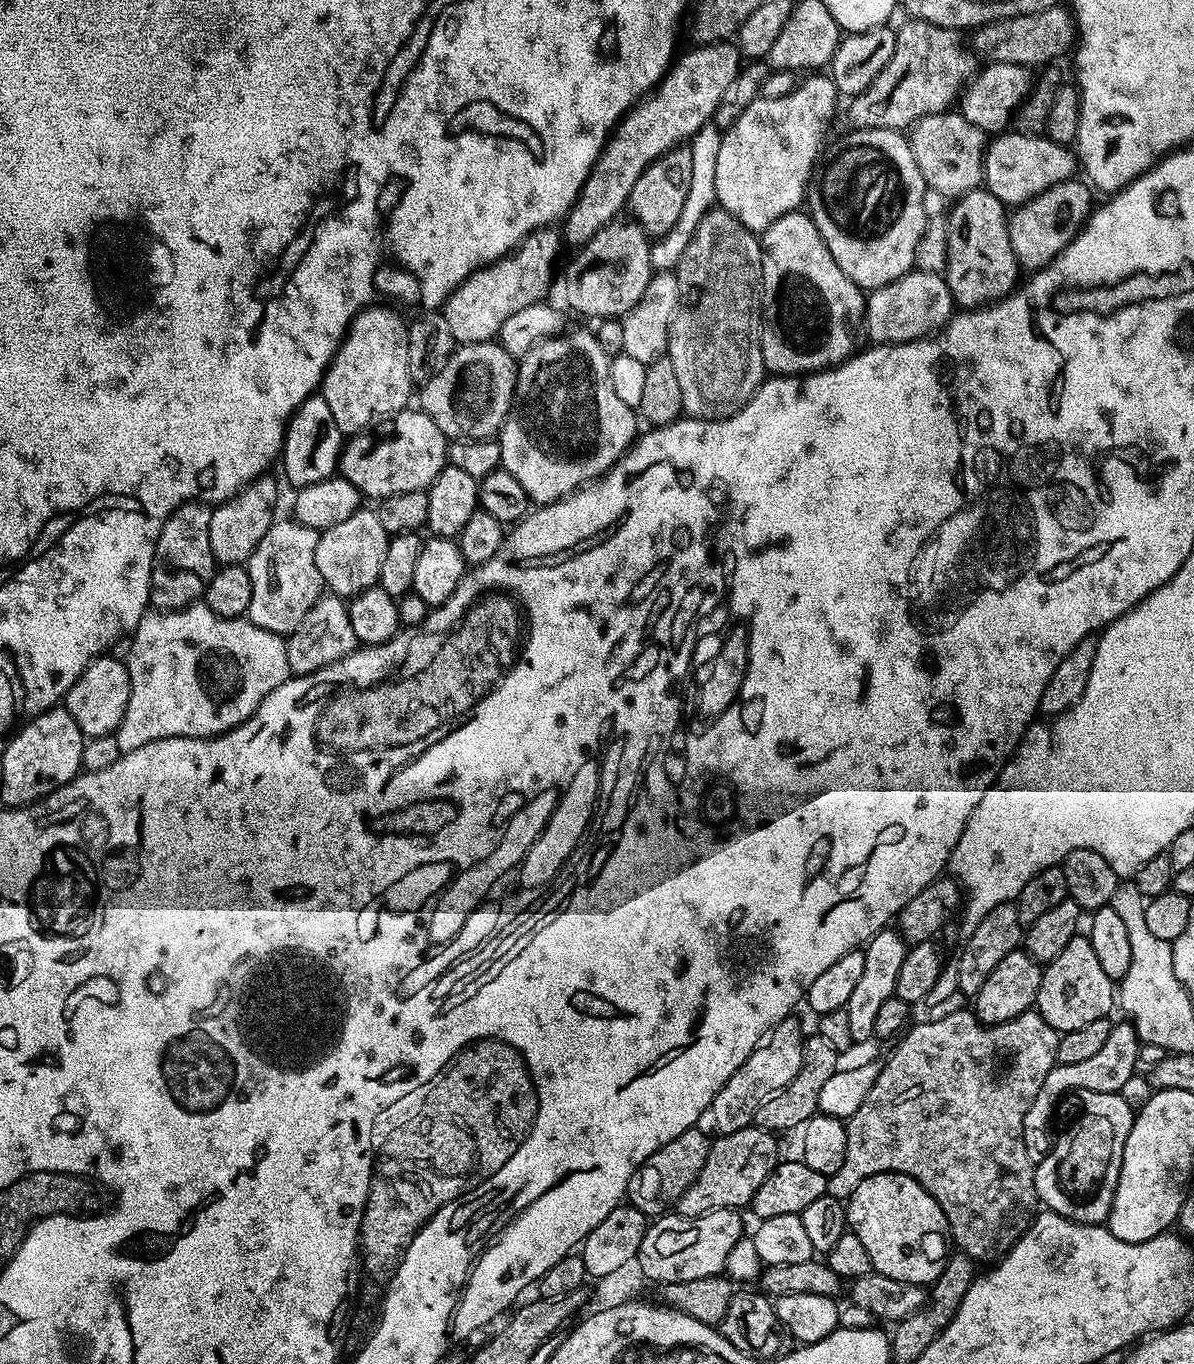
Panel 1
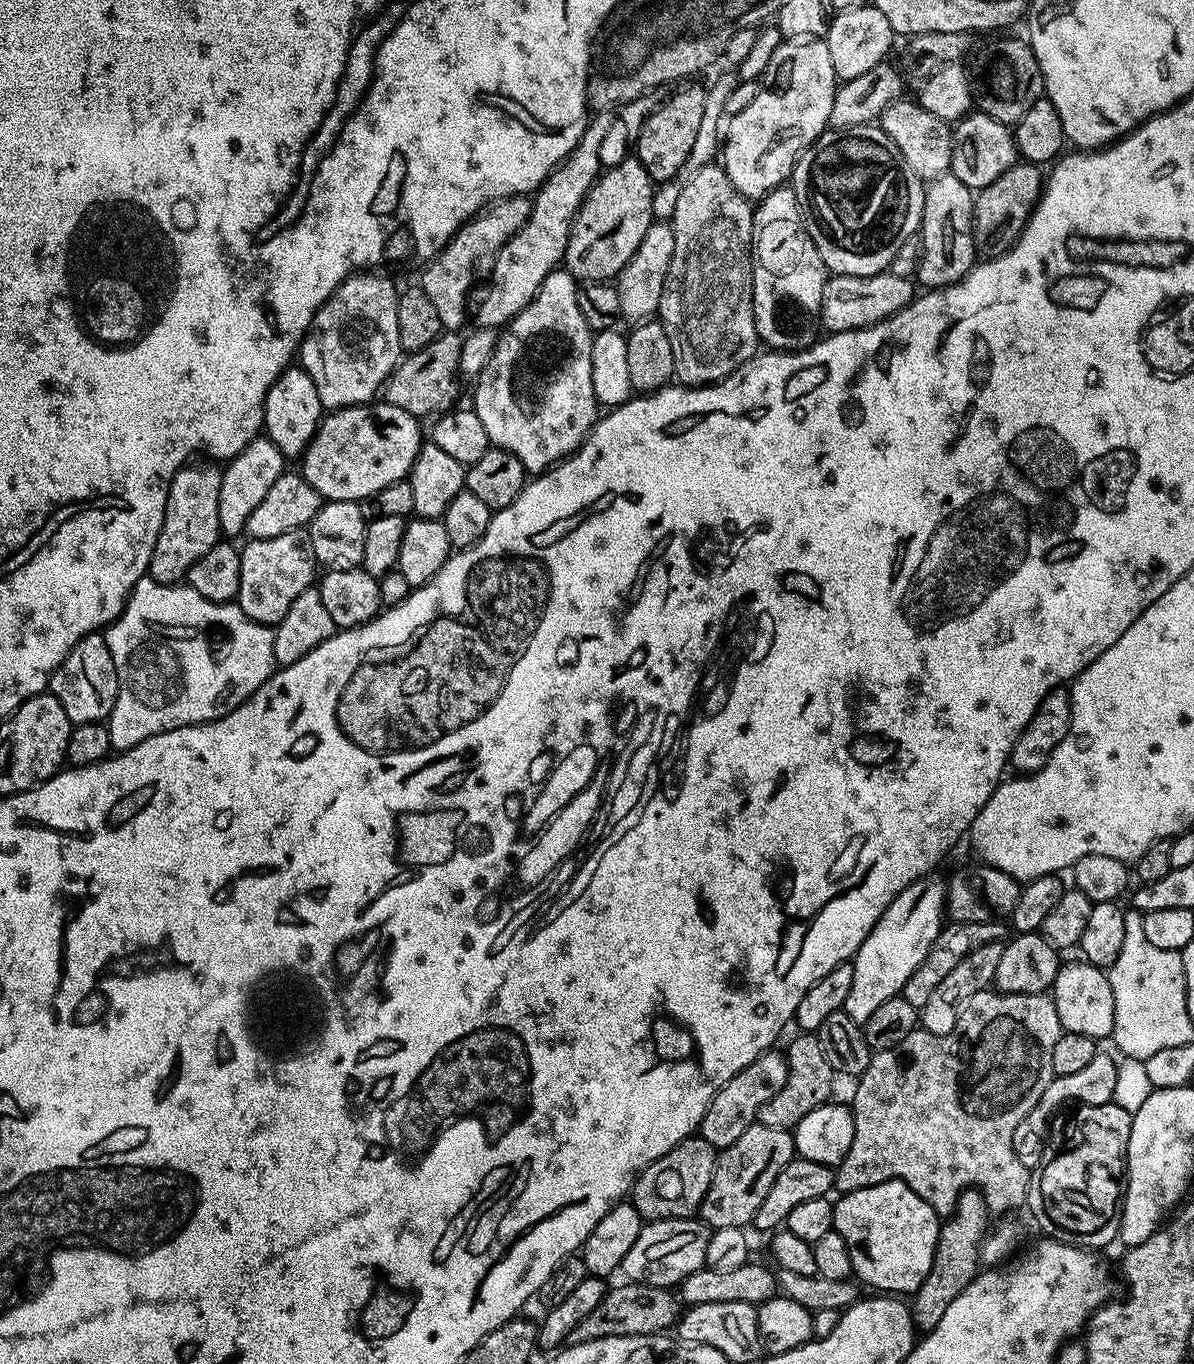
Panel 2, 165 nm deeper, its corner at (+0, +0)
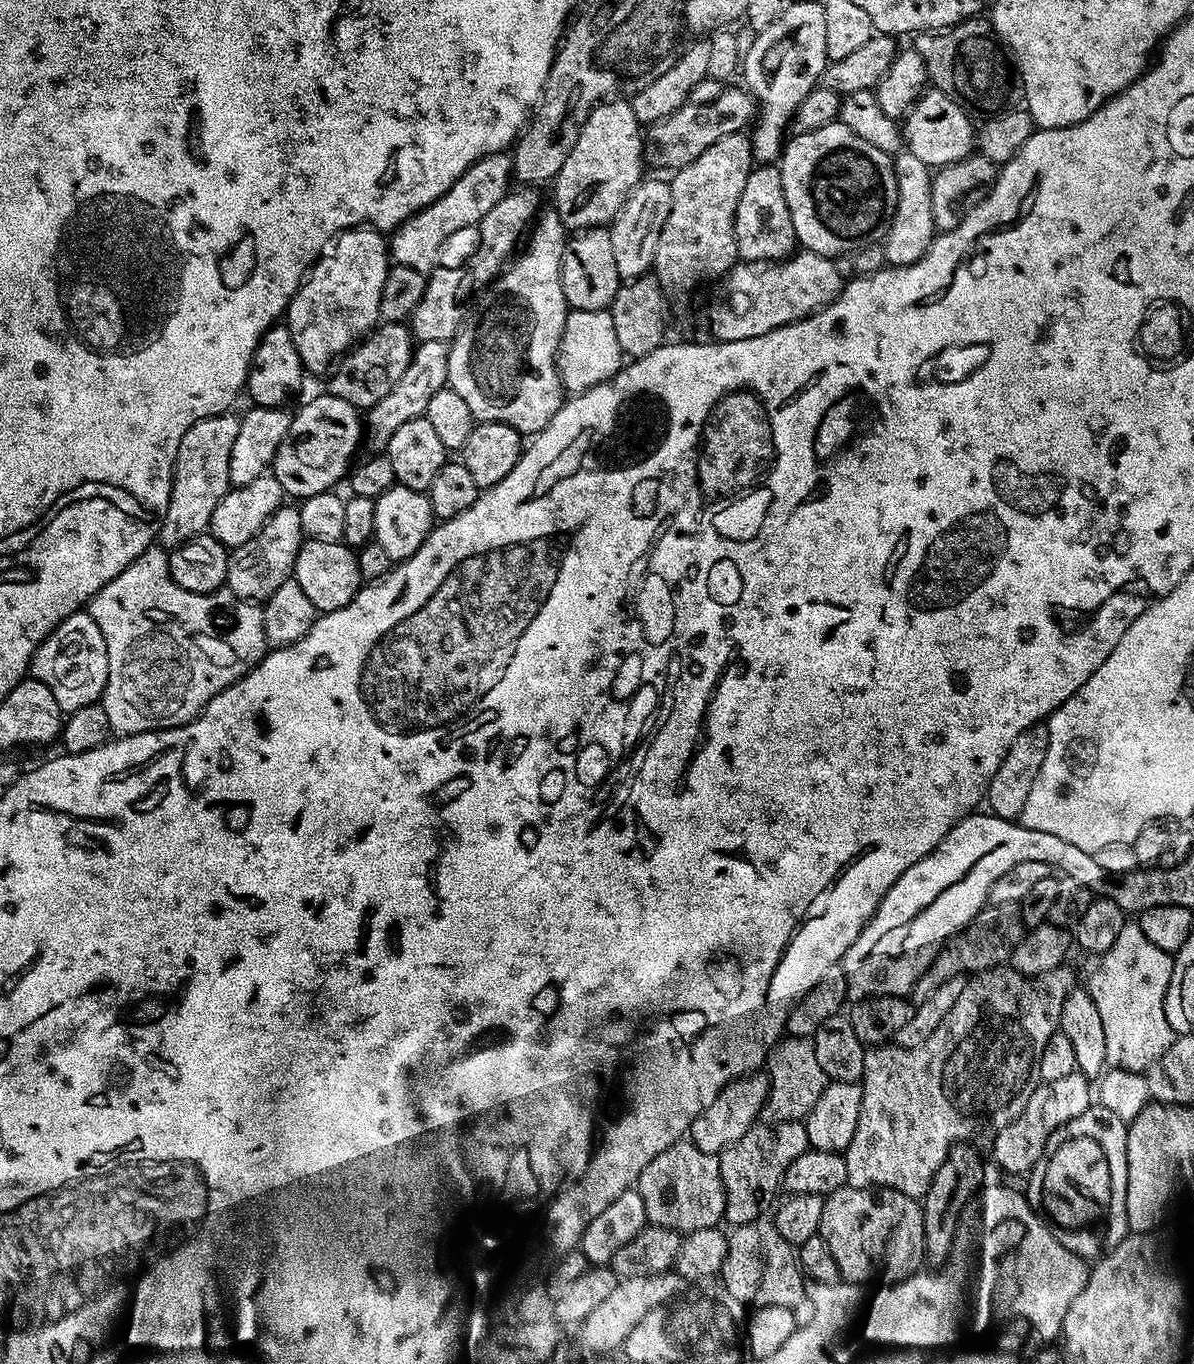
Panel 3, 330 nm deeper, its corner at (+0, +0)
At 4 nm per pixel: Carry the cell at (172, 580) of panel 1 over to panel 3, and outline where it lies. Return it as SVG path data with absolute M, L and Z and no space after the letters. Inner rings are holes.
M226 411L221 416L202 418L182 434L172 467L166 514L160 523L159 547L171 550L208 532L214 506L222 502L230 487L230 446L234 446L234 438L238 438L240 425L240 416L232 415L231 411Z

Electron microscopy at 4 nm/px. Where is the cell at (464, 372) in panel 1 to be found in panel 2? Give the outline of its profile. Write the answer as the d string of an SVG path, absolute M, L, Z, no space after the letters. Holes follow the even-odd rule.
M441 331L440 335L424 348L407 353L394 371L388 375L388 381L384 383L383 403L398 406L398 410L406 410L417 418L424 418L427 412L439 414L451 409L454 404L452 399L456 396L456 371L460 355L460 344L456 336L455 331Z

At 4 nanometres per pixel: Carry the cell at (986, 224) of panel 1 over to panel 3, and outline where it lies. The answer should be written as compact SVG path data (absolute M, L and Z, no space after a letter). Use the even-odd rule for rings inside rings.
M907 150L895 153L894 163L898 198L892 215L892 223L888 225L886 235L882 240L882 247L885 261L893 268L901 268L918 262L918 258L922 258L922 254L928 252L928 247L937 235L937 230L934 226L934 210L930 204L933 173L928 164L914 158L914 154Z

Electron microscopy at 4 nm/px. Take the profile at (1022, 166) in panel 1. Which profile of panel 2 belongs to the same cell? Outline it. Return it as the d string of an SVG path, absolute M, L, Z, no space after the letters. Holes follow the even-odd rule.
M975 110L969 111L967 116L955 121L950 132L950 151L948 166L954 178L962 182L967 188L979 190L994 182L1012 165L1017 163L1018 153L1011 127L986 114Z

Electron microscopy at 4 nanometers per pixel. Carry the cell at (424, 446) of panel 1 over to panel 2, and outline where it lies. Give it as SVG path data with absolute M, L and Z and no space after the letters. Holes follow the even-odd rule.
M383 402L329 411L308 443L299 461L299 471L325 501L363 502L382 490L382 486L407 477L422 443L420 424L421 421L406 410Z

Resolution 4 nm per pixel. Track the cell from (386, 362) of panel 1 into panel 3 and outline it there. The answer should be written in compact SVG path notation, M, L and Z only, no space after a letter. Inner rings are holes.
M371 226L349 228L347 232L340 233L330 250L325 251L312 265L300 289L289 302L286 313L286 327L290 330L290 338L294 338L294 350L298 350L298 358L309 373L327 373L333 361L355 348L359 341L381 323L382 285L386 282L389 267L389 241L383 231Z

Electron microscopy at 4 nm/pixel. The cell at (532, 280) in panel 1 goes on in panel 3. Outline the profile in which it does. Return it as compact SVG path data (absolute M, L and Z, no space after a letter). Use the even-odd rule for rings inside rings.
M507 151L491 152L489 156L483 156L474 166L442 194L430 206L426 206L421 212L415 212L409 220L405 220L399 228L395 229L390 236L390 256L393 261L402 266L410 266L410 270L428 274L437 267L440 251L444 243L451 238L455 232L463 228L479 225L481 218L486 215L492 207L498 206L502 198L510 190L508 183L513 183L512 157Z

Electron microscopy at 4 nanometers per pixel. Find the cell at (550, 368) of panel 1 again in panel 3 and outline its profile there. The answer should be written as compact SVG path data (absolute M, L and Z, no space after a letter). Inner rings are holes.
M552 206L545 207L535 217L526 243L513 255L504 271L484 289L476 317L469 319L448 344L447 387L465 400L476 422L502 422L514 426L521 434L541 432L558 414L566 399L566 389L560 382L556 355L570 311L562 294L562 254L570 239L562 219Z

